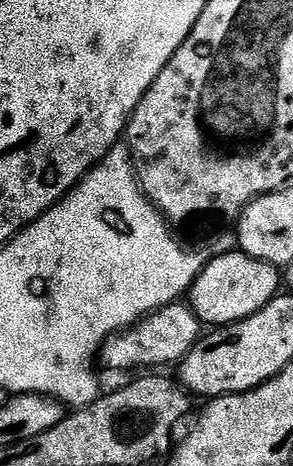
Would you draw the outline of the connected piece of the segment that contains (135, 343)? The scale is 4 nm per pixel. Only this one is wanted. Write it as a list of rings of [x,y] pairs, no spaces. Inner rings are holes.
[[[175,302],[166,304],[143,316],[137,323],[112,333],[102,341],[100,364],[106,368],[115,368],[118,372],[130,372],[133,368],[150,370],[153,364],[177,365],[190,352],[194,343],[200,339],[200,321],[191,310],[189,303]],[[102,354],[102,358],[101,358]]]

